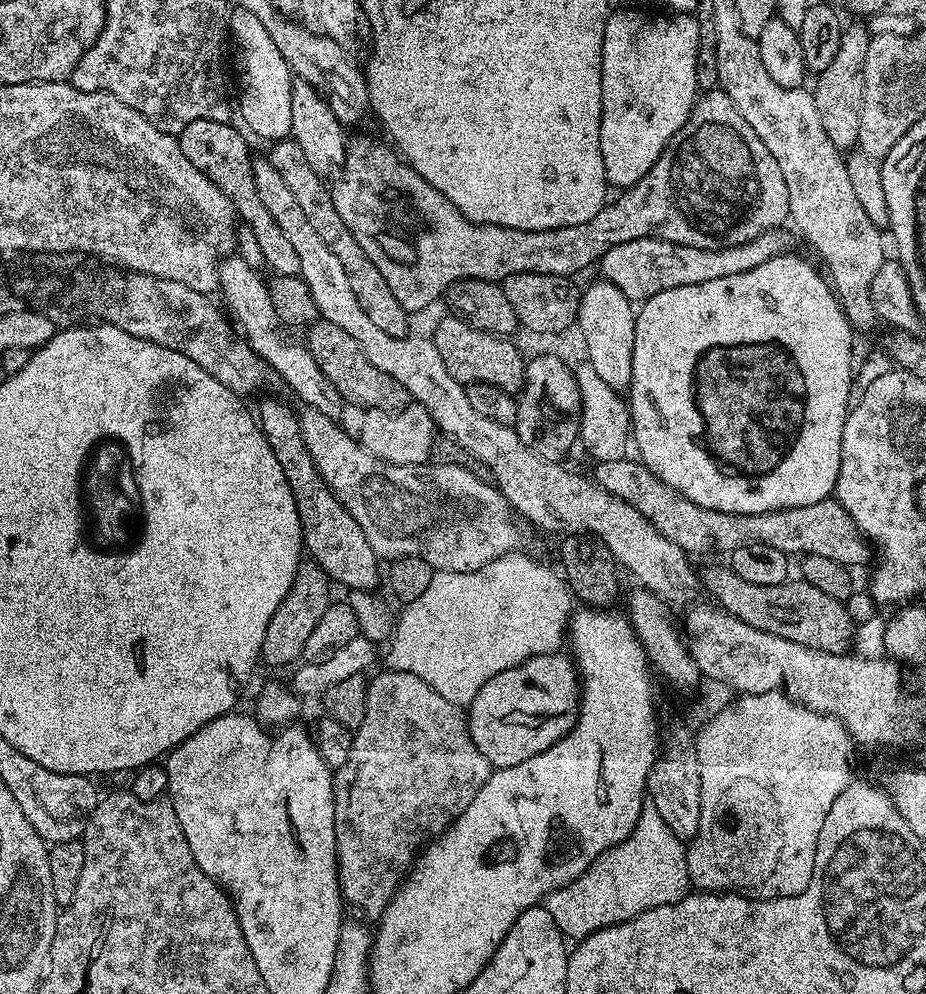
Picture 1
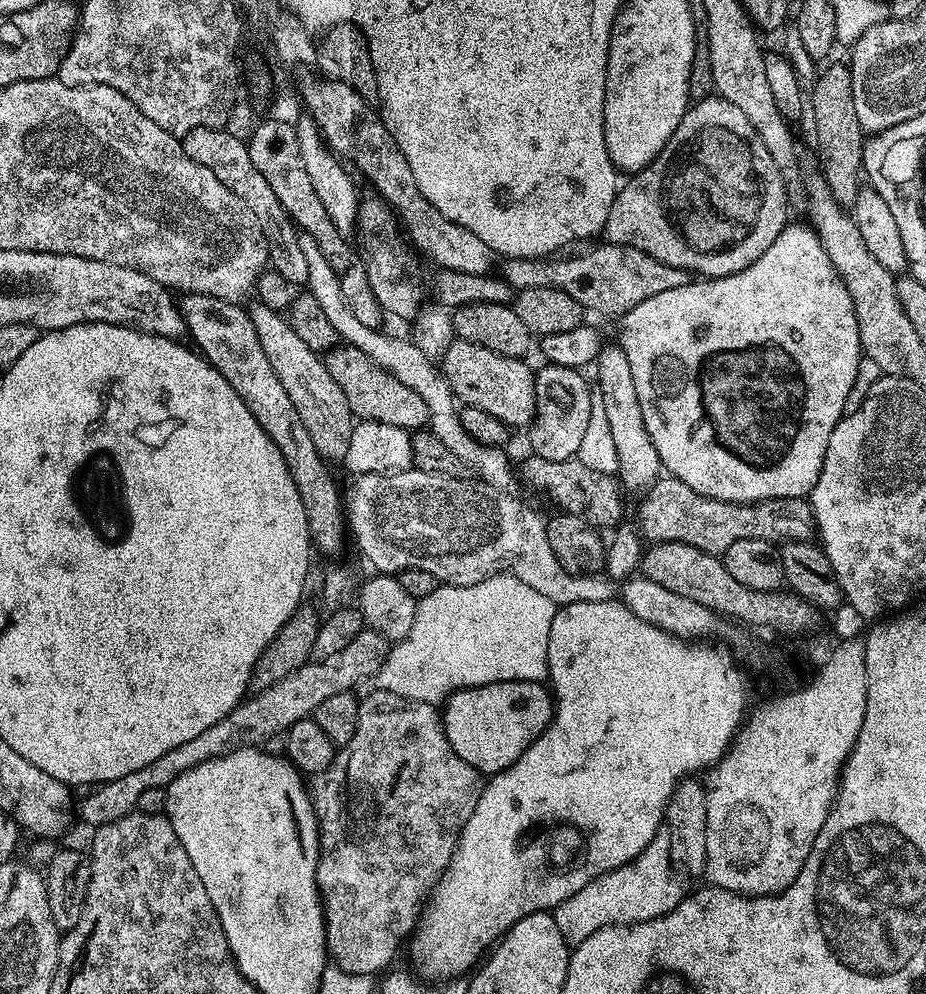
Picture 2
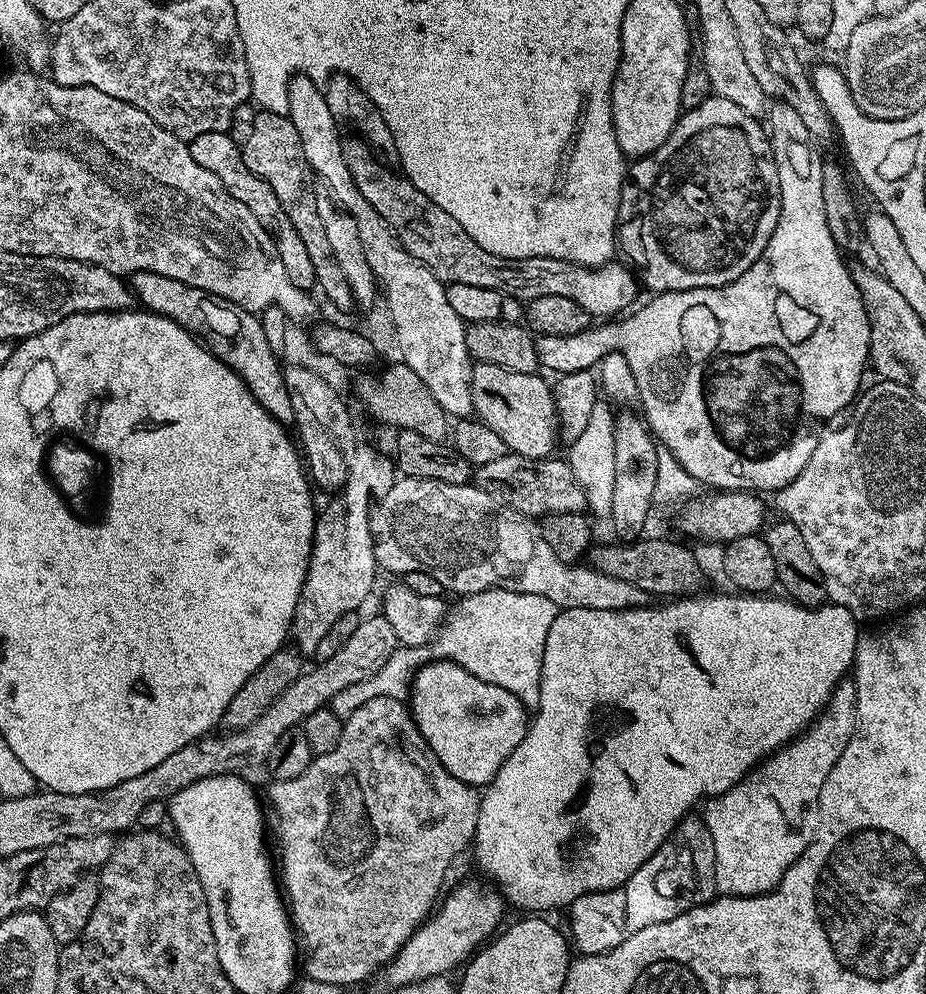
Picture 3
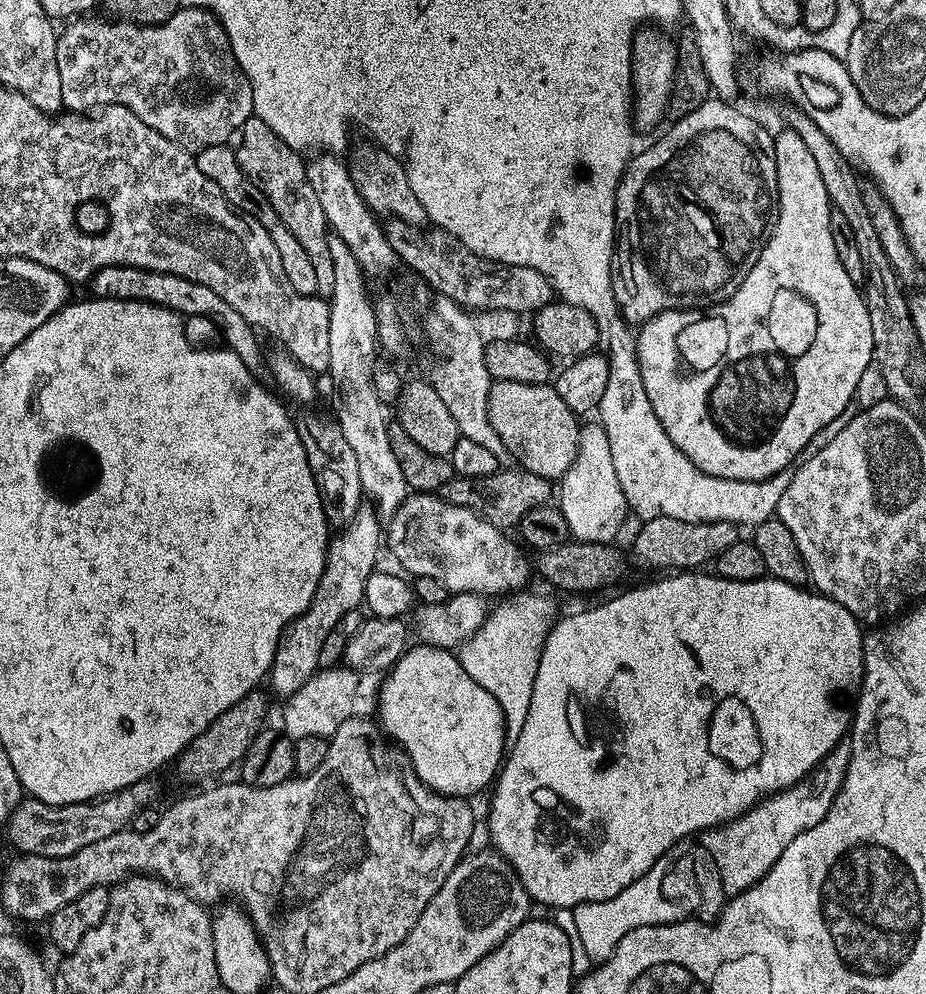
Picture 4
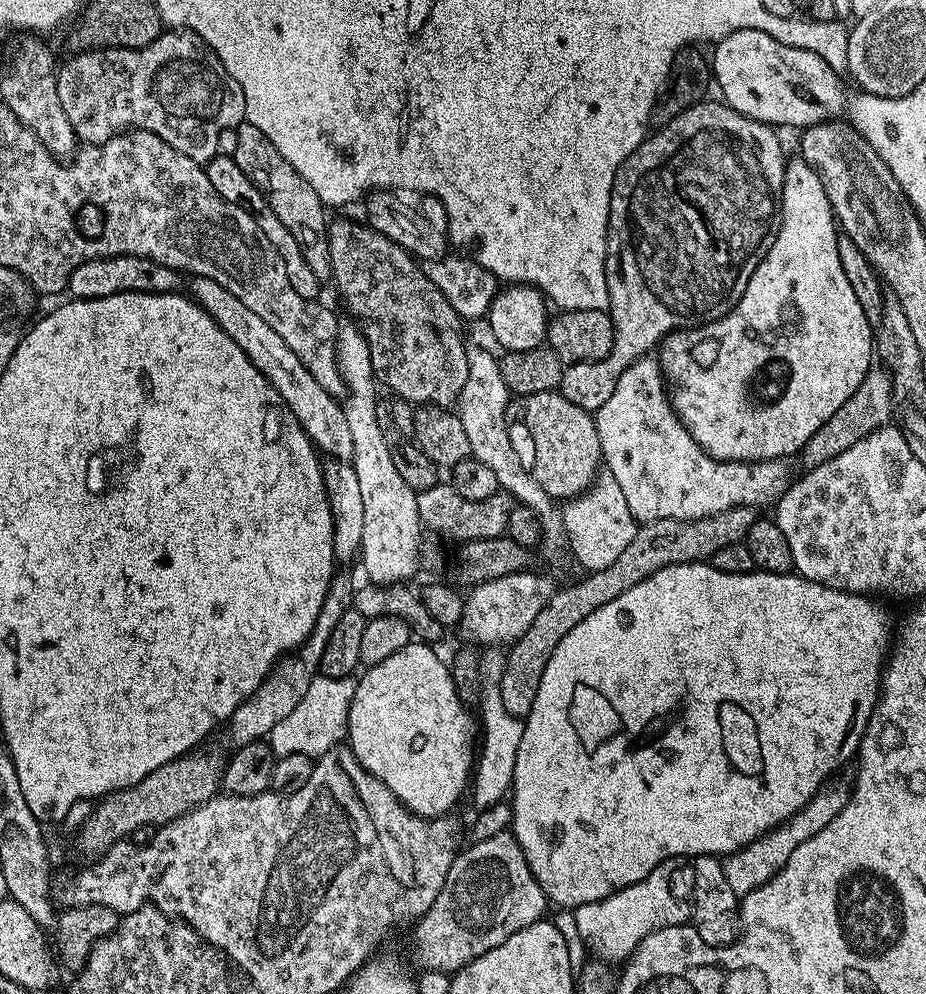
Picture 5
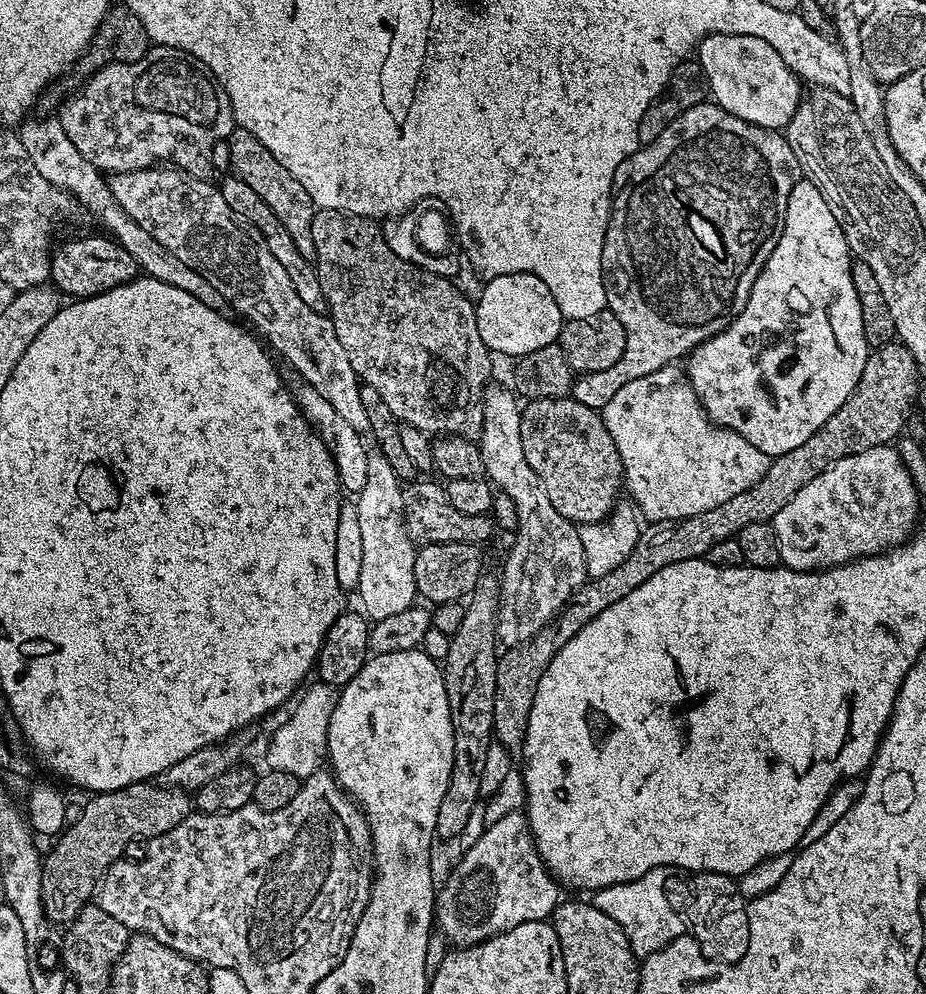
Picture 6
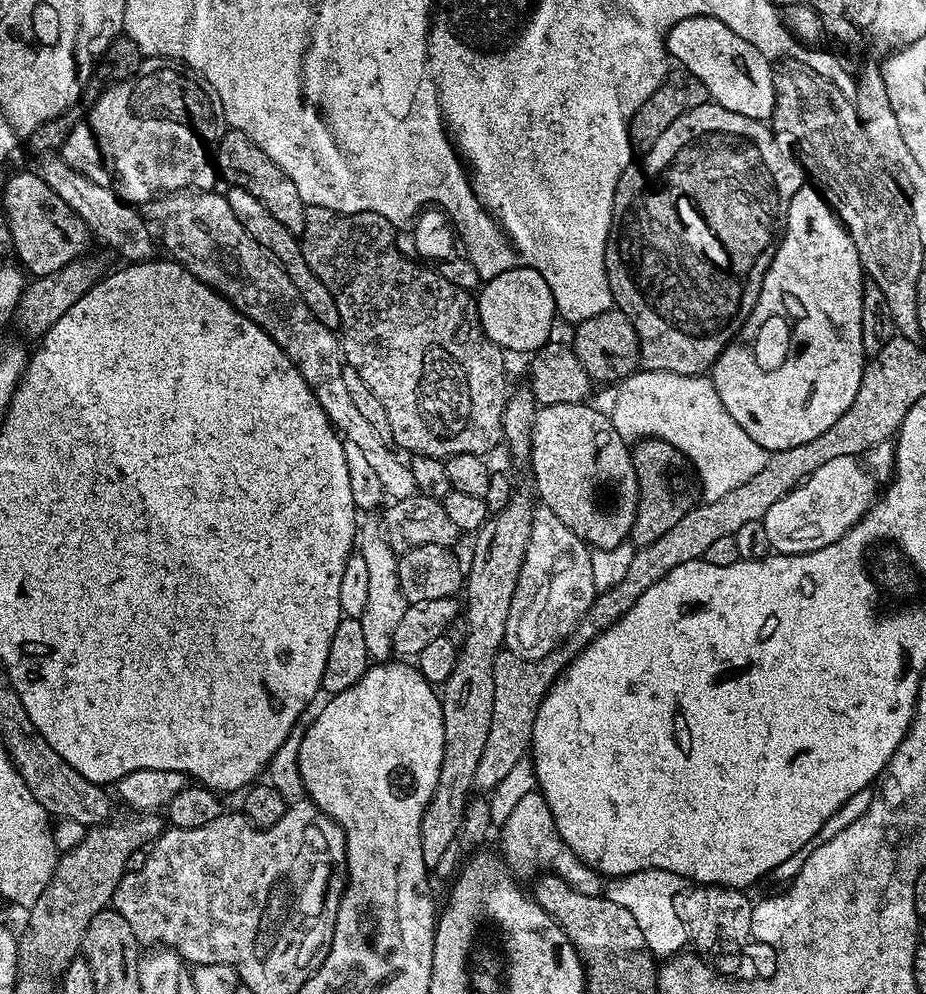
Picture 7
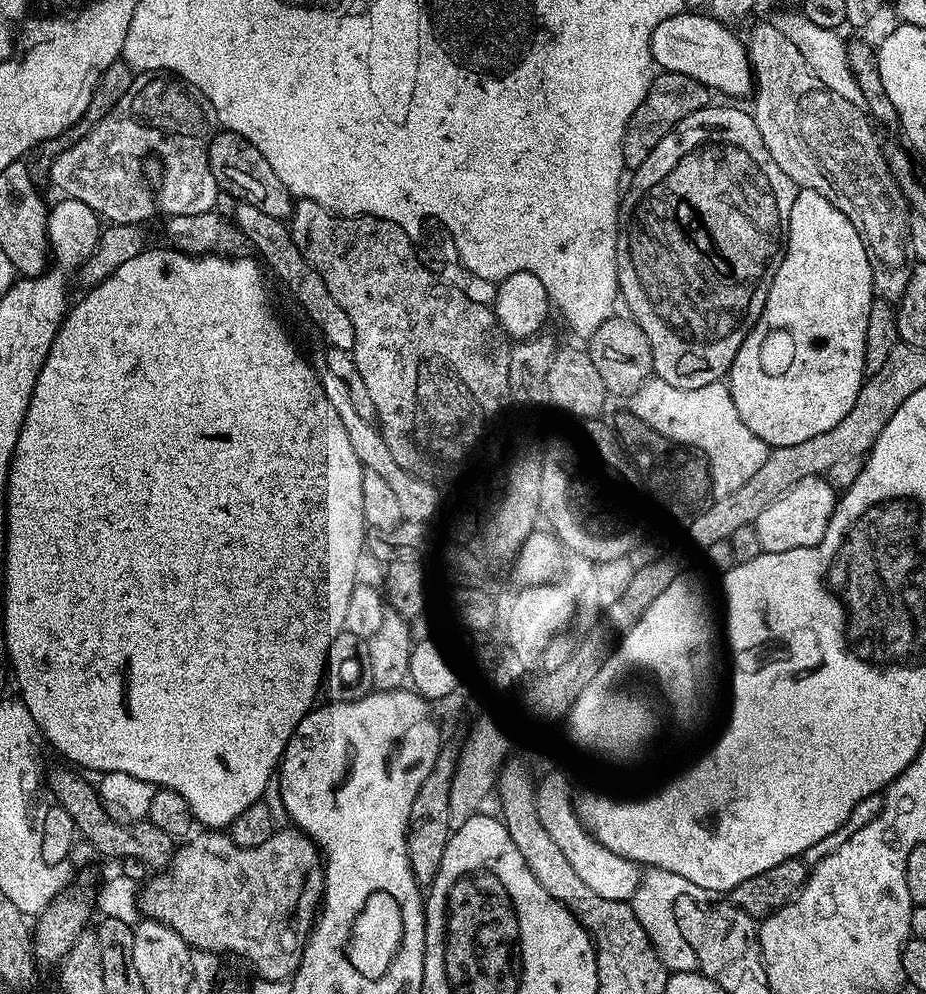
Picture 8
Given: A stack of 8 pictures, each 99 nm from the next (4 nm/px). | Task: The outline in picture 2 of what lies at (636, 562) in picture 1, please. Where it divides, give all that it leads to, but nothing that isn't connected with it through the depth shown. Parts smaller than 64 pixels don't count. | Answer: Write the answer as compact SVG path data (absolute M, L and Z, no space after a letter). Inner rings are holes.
M300 234L298 246L302 246L302 255L306 258L306 266L310 269L306 285L307 291L311 292L313 298L322 305L326 319L333 324L341 341L362 350L362 354L369 356L380 368L394 374L404 386L410 386L410 390L414 390L414 394L418 394L418 398L422 398L422 402L426 402L427 427L440 439L442 446L446 446L446 450L451 450L458 458L462 458L462 462L466 462L469 473L475 474L485 484L495 488L511 489L513 487L511 485L512 476L514 480L514 464L508 461L503 447L482 444L464 429L458 411L458 401L453 396L450 386L445 382L441 369L437 365L436 368L432 365L435 364L433 357L422 354L422 350L418 350L411 339L395 340L394 337L387 336L384 330L362 326L362 322L358 322L358 318L354 318L354 314L350 314L350 310L342 298L340 276L334 274L334 270L326 262L326 256L322 254L322 250L318 250L318 242L314 242L314 238Z

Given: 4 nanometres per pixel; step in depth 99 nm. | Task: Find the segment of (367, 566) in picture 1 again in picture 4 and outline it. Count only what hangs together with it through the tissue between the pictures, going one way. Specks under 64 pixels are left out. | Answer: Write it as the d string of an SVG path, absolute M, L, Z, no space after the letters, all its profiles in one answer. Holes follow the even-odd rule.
M106 266L92 275L90 287L92 287L91 295L102 300L150 302L161 304L171 312L180 313L184 318L205 316L220 327L220 332L224 335L223 343L231 348L234 354L238 354L238 358L242 358L242 362L250 371L259 373L265 367L265 353L260 353L260 344L256 341L257 329L248 324L246 318L242 318L242 314L238 314L238 310L230 306L230 302L222 302L222 298L218 298L218 294L210 290L210 286L202 286L198 282L190 282L181 276L158 270L146 270L134 266Z

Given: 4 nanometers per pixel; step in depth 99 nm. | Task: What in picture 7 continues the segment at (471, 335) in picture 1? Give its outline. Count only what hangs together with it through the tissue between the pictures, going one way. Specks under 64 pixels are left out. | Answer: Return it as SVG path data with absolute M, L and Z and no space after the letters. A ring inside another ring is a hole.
M585 402L583 404L546 404L537 407L534 426L532 427L532 458L530 467L532 467L532 476L536 479L537 493L535 492L535 495L538 497L538 500L538 495L540 495L539 503L554 514L558 514L558 518L562 518L562 522L566 522L566 526L570 526L570 530L574 530L574 534L578 534L578 538L582 538L585 544L599 550L601 548L618 546L625 543L631 537L634 518L638 510L640 487L638 486L638 478L636 477L636 467L632 461L632 448L629 441L623 440L618 434L618 430L614 430L607 411L599 412L598 409L591 408L590 405L591 403Z

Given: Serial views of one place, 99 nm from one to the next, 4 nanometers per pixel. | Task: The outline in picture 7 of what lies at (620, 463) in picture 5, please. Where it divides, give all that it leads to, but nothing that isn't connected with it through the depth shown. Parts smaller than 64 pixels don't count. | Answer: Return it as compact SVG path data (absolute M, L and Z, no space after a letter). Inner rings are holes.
M637 370L619 381L616 397L610 407L614 430L623 440L664 440L692 465L705 501L722 498L730 490L738 490L742 482L750 482L762 466L766 466L769 452L722 406L714 382L707 376L687 376L673 372Z

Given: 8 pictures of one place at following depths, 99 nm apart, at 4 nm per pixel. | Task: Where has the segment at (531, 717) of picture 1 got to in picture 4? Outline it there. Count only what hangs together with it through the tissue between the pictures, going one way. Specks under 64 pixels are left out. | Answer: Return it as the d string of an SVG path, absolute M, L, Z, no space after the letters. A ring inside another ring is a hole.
M423 642L417 643L415 646L409 647L401 656L397 664L393 664L387 669L386 675L383 677L380 685L380 699L378 701L378 719L379 727L392 740L397 740L401 744L403 755L406 757L411 769L416 773L427 788L433 788L438 794L443 796L458 796L461 798L472 798L475 792L480 792L484 787L487 789L496 778L500 765L506 755L506 733L504 731L504 711L502 706L498 706L498 702L488 690L482 690L482 686L478 686L478 682L474 682L474 678L470 678L470 674L466 674L466 670L462 666L459 655L455 651L447 648L436 648L432 644Z

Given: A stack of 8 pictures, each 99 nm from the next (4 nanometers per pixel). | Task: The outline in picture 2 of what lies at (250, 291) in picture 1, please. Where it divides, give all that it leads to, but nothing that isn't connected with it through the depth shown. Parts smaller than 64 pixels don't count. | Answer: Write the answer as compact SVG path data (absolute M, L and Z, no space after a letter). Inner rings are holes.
M259 302L253 305L250 315L254 330L258 330L258 342L262 342L262 350L266 358L270 358L274 374L278 374L286 394L290 394L290 402L294 402L294 410L298 410L298 415L302 417L314 446L318 446L318 454L329 462L343 461L346 450L350 450L350 434L354 427L346 394L342 394L338 382L330 378L330 370L326 370L321 353L310 350L310 346L306 346L306 342L294 334L291 324L279 311L268 309Z

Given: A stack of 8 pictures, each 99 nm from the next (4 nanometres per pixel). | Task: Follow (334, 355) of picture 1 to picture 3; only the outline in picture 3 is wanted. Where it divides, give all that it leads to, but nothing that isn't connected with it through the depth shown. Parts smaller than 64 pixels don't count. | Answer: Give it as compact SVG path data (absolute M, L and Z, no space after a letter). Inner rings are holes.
M395 362L385 372L373 371L364 374L356 384L356 396L364 403L364 408L376 420L389 424L392 430L414 430L414 434L422 434L422 438L430 438L430 442L445 443L450 436L450 417L438 406L434 394L410 366L403 362Z

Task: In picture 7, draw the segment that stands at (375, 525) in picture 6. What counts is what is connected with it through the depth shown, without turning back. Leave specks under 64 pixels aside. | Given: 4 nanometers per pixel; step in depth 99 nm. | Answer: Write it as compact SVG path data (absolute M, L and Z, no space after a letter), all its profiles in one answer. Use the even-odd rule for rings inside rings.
M372 528L366 529L365 532L363 529L358 540L358 554L366 558L370 594L366 597L366 610L362 610L358 619L366 637L366 650L369 657L373 661L384 662L393 655L394 630L398 626L398 621L402 619L402 614L408 609L409 603L404 599L398 582L397 549L390 547L387 539L377 529L376 532Z

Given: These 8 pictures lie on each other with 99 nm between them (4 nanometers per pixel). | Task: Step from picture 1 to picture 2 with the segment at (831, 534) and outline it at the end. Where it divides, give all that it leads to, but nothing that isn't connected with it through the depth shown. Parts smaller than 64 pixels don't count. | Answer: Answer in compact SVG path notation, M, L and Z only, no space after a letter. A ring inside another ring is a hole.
M535 454L529 455L529 457L529 460L524 460L521 464L518 464L519 479L521 476L534 491L541 492L550 503L557 504L560 507L557 509L561 513L582 518L601 530L615 529L621 523L620 492L622 493L622 485L615 475L590 470L590 466L582 466L582 462L575 458L563 460L562 462L554 462ZM664 474L643 493L642 499L638 528L645 541L657 544L682 542L686 546L698 546L698 550L709 552L711 556L720 556L730 550L734 542L742 542L742 538L785 542L811 541L814 536L812 506L804 498L735 504L698 494L698 490L690 490L690 486L678 477Z

